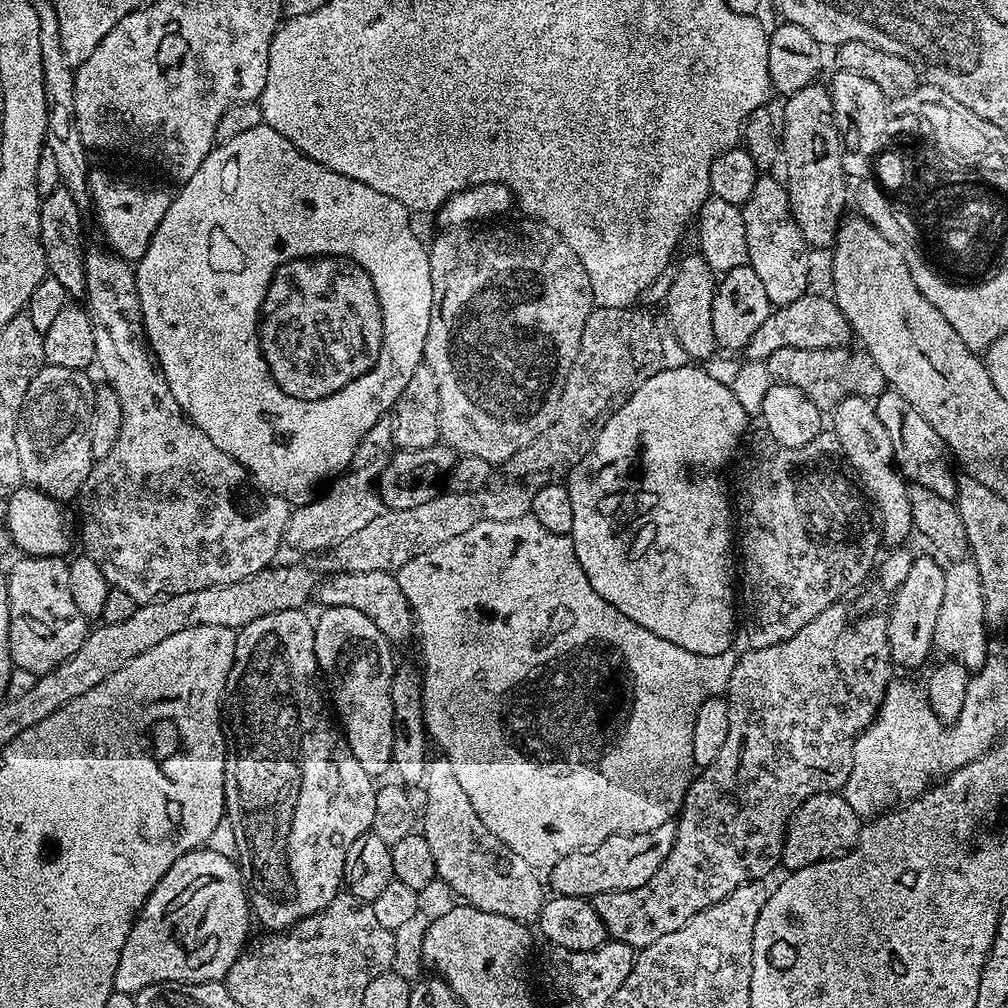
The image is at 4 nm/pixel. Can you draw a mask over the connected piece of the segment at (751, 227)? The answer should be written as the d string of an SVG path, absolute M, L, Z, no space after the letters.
M772 174L761 175L760 181L754 186L754 194L750 194L750 198L742 206L742 211L746 222L748 264L762 281L766 298L770 298L773 306L779 306L805 296L809 291L810 249L804 243L802 230L798 230L798 222L794 222L787 187L781 181L779 184Z

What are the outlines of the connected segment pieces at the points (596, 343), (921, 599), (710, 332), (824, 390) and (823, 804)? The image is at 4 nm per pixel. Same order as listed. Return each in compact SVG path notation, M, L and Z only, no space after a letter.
M593 307L590 318L586 318L586 326L582 330L582 342L578 350L578 358L574 358L574 366L566 378L566 386L562 390L562 402L558 410L558 418L552 423L548 432L543 432L530 446L518 450L509 460L505 460L493 471L492 477L477 492L449 492L437 494L430 502L422 502L422 506L413 506L410 510L382 510L374 522L358 534L350 534L350 538L338 542L333 548L326 548L315 557L317 569L337 572L365 572L366 570L382 570L393 574L399 568L407 566L411 560L432 552L435 548L451 545L454 538L467 536L468 531L478 526L478 522L510 522L525 519L532 511L534 497L542 486L561 483L568 473L576 467L585 454L594 446L598 434L602 434L602 426L612 417L617 408L623 406L646 382L646 378L654 378L664 367L662 354L662 329L652 321L648 312L639 312L639 307L598 308Z
M917 555L910 566L910 574L906 574L906 582L894 590L896 596L892 600L892 613L887 613L888 641L892 647L892 659L904 668L916 668L928 654L933 653L934 626L938 626L938 610L942 610L942 594L946 594L945 565L935 555Z
M699 254L684 257L680 266L671 273L672 285L668 291L666 307L668 307L668 324L670 334L679 341L688 354L689 361L708 362L718 345L714 338L714 294L718 283L717 273Z
M848 346L822 350L783 348L774 350L774 354L770 354L766 363L771 379L775 383L794 386L802 390L802 394L806 394L806 398L810 398L814 406L821 410L831 410L839 400L845 400L847 396L875 398L885 391L886 381L882 370L878 370L874 358L869 356L867 351L851 352L852 350Z
M823 792L806 798L796 807L796 813L788 820L788 828L784 831L784 849L780 855L783 867L788 872L797 872L806 866L814 866L814 862L829 860L835 856L842 856L856 845L860 837L862 817L850 810L850 802L840 792Z

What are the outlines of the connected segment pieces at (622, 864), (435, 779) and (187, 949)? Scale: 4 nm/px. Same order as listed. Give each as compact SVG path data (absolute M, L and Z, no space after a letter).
M669 822L646 834L618 834L593 848L566 854L566 858L559 860L550 870L551 891L558 896L591 898L607 892L629 892L638 886L646 886L646 882L658 874L662 862L666 862L675 837L675 823Z
M443 754L433 755L428 760L422 795L422 834L434 854L437 877L445 880L464 899L461 901L465 905L490 914L502 914L502 918L514 918L520 924L539 921L546 899L540 885L541 873L482 826L482 818L478 818L466 790L458 783L454 766Z
M206 846L187 852L162 874L158 886L146 898L142 910L132 923L130 938L122 946L118 958L118 970L114 970L112 986L115 991L135 994L162 982L179 984L205 984L211 980L220 982L227 977L230 966L239 958L249 943L248 920L250 905L248 889L240 874L237 861L231 856L212 852Z

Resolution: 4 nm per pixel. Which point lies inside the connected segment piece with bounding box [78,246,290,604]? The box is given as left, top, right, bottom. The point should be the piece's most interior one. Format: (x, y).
(166, 512)

